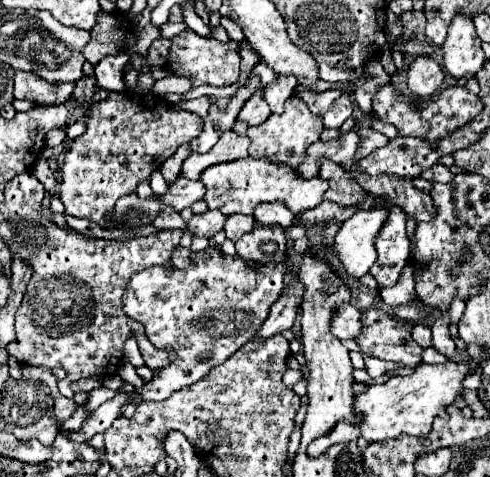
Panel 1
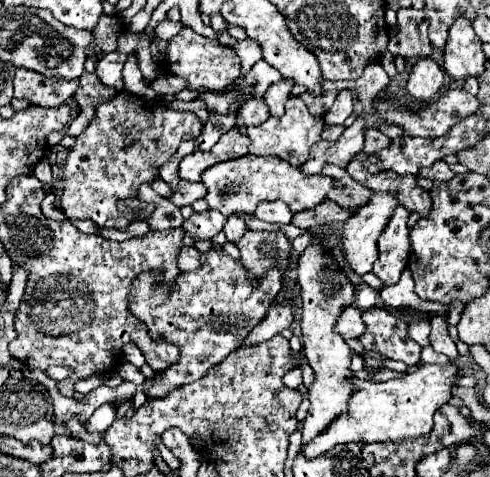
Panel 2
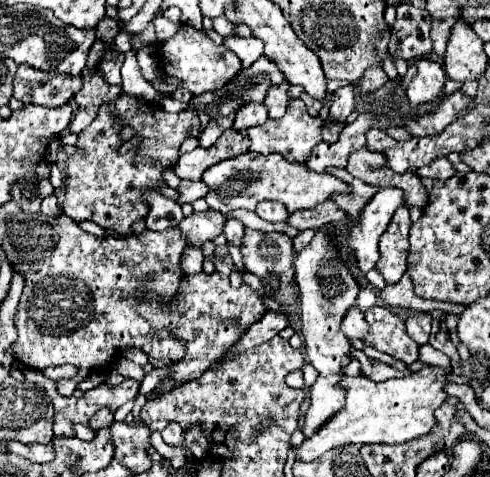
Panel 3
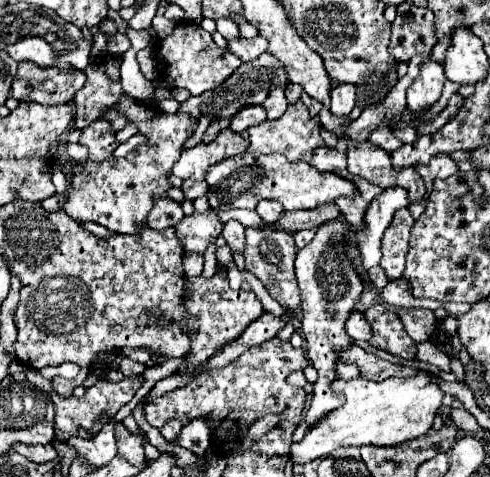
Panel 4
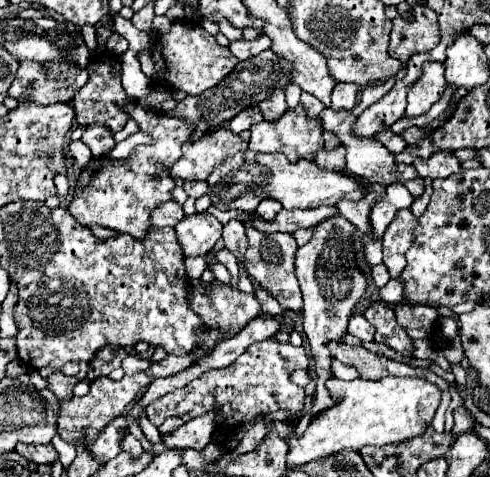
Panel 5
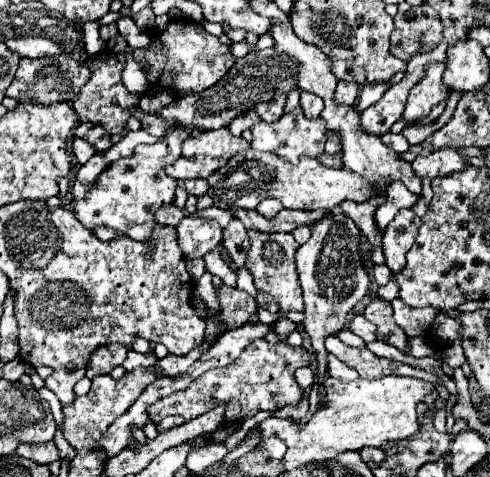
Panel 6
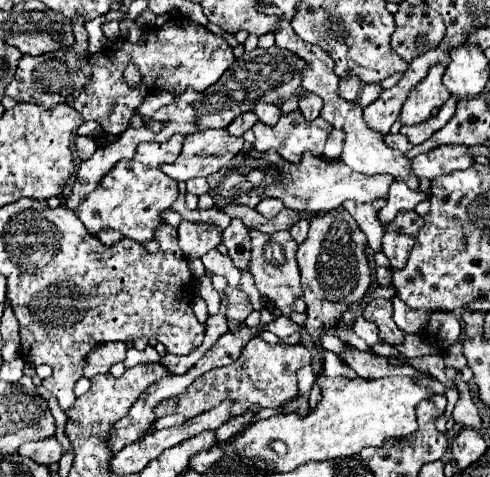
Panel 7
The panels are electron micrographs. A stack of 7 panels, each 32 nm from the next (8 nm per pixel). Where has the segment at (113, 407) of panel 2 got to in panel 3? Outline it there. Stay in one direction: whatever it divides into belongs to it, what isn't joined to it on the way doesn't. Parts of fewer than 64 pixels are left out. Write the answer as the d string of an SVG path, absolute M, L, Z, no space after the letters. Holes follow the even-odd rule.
M104 406L104 408L100 408L100 412L96 412L96 416L90 418L90 428L102 430L102 428L108 428L112 422L114 422L114 414L108 406Z

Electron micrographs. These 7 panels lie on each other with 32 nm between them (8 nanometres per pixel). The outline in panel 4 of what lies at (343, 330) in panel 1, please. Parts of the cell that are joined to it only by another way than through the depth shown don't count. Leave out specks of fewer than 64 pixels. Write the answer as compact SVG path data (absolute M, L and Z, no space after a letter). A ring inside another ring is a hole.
M350 312L346 324L346 334L352 338L352 340L368 340L368 336L372 336L372 328L368 328L368 322L364 320L364 314L362 312Z

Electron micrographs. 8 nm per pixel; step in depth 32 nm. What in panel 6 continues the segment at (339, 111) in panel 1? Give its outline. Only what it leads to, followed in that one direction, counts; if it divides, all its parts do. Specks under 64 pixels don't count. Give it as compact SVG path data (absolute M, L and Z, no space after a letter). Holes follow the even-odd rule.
M339 81L335 90L334 100L337 104L352 106L358 96L358 84L354 81Z

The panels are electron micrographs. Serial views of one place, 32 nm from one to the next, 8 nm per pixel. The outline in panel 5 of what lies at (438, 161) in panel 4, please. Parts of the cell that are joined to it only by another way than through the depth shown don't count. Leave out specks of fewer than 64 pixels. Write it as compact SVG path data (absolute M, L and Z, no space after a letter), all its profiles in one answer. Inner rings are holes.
M436 152L432 160L416 160L414 168L422 178L448 178L450 174L456 174L462 170L458 158L452 152Z

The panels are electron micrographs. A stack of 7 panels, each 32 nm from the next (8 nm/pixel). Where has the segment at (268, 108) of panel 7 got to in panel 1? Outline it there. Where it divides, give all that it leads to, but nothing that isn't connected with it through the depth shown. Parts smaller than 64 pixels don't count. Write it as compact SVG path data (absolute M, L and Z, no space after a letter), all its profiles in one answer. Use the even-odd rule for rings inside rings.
M278 76L274 82L270 82L268 88L264 88L264 98L266 98L270 110L282 112L284 102L294 94L296 86L298 86L296 76Z

